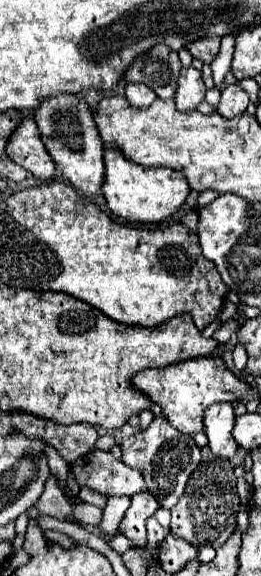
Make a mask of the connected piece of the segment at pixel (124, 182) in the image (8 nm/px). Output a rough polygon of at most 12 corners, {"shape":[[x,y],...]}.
{"shape":[[105,148],[103,196],[127,222],[163,222],[191,188]]}

